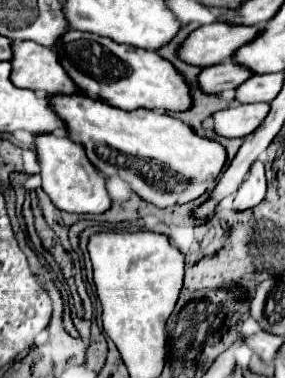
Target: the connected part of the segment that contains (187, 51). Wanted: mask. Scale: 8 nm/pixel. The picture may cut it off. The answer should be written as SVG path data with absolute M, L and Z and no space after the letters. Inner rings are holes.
M214 22L194 30L184 46L180 48L180 58L194 66L214 66L224 60L234 58L236 50L244 44L256 40L262 26L240 26Z

